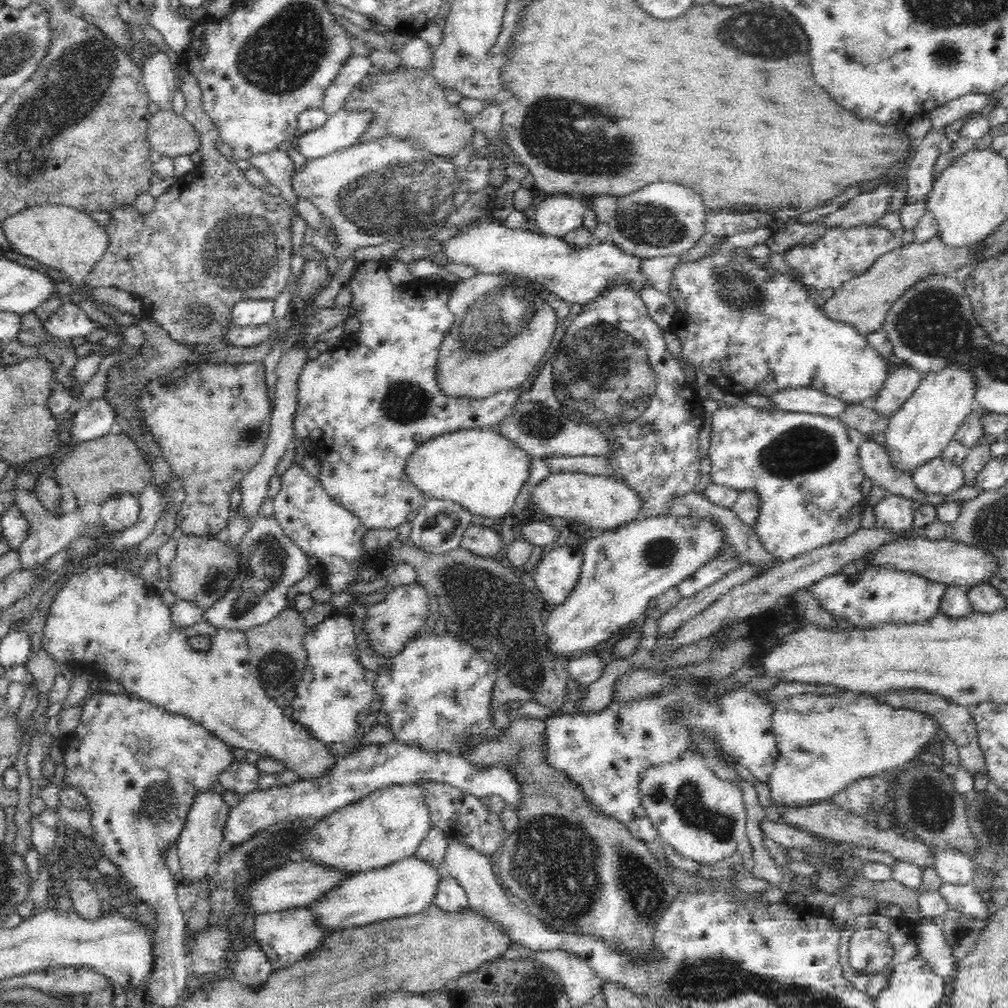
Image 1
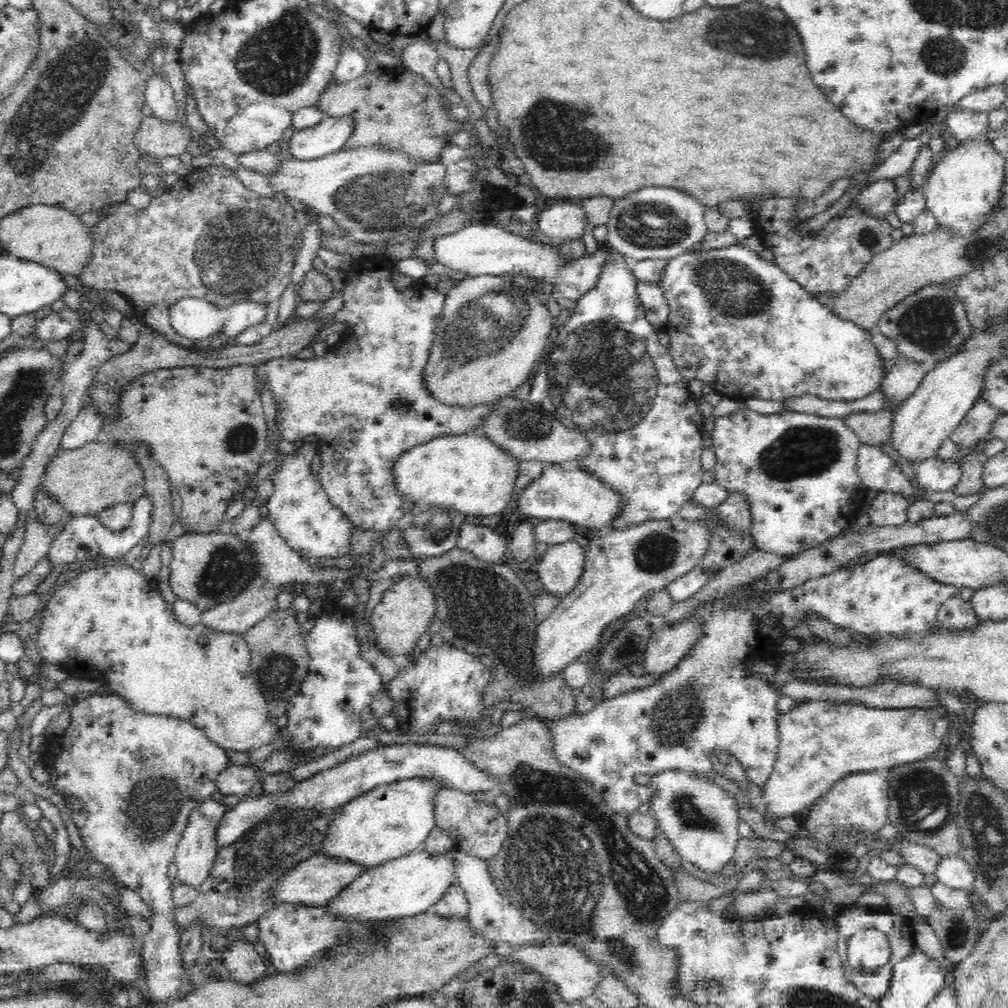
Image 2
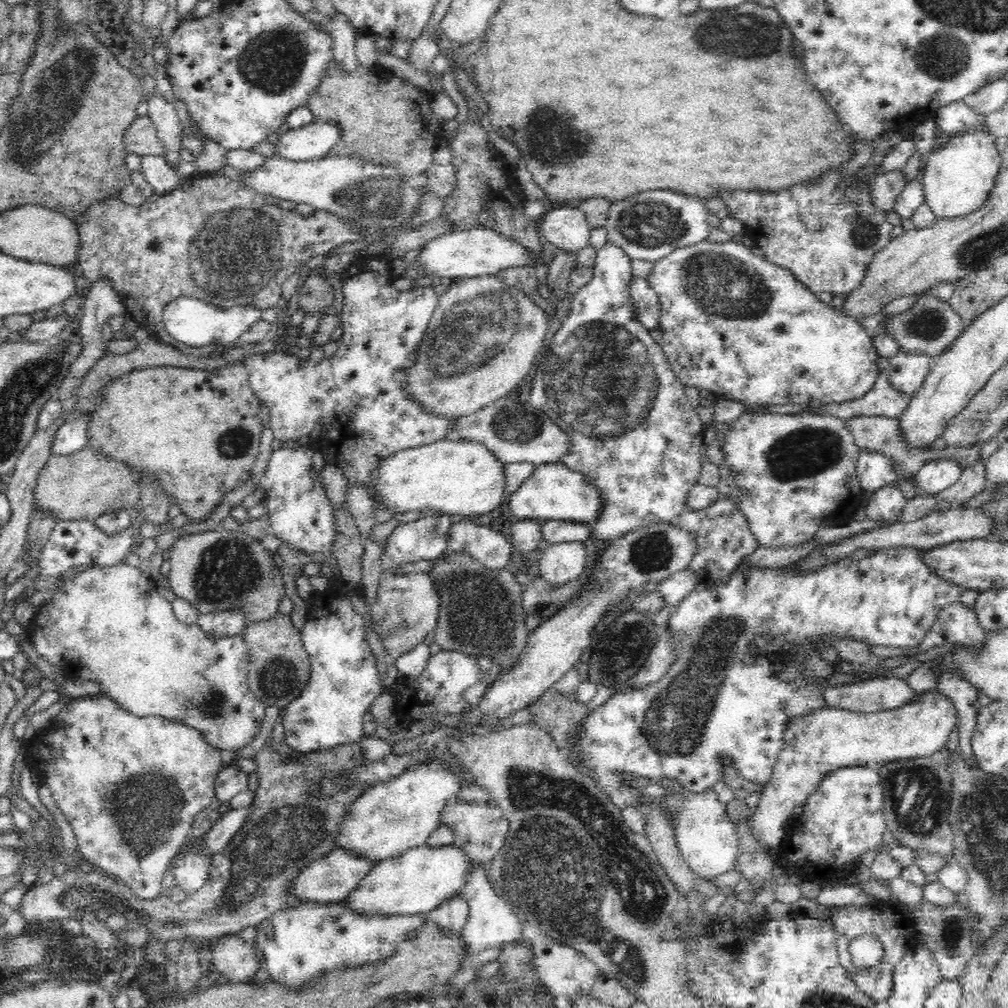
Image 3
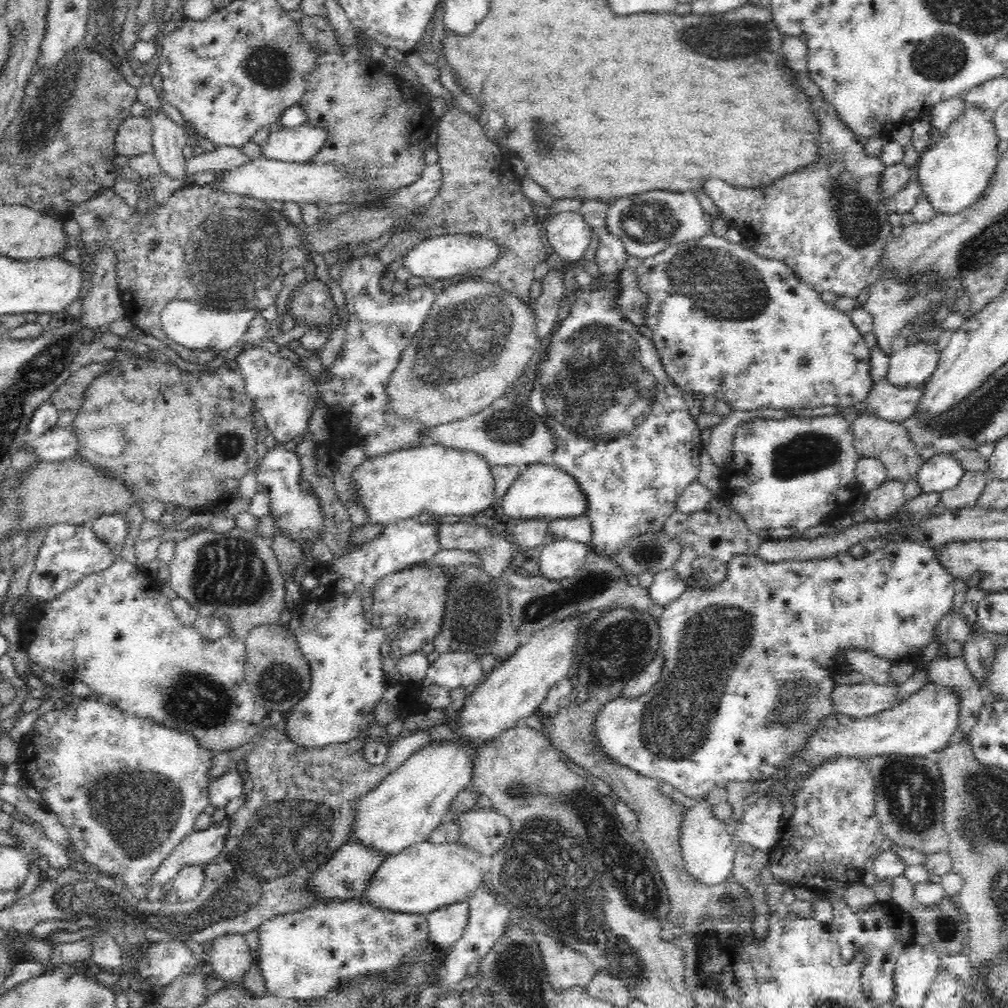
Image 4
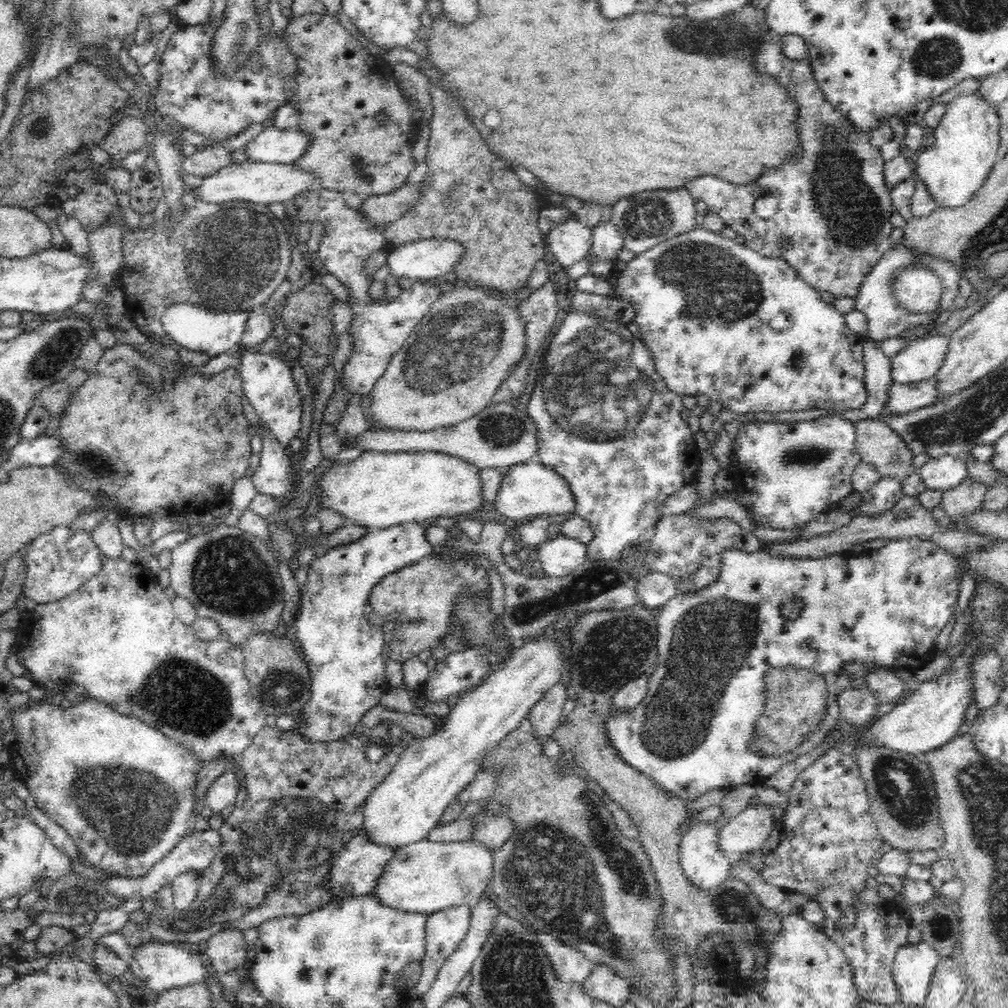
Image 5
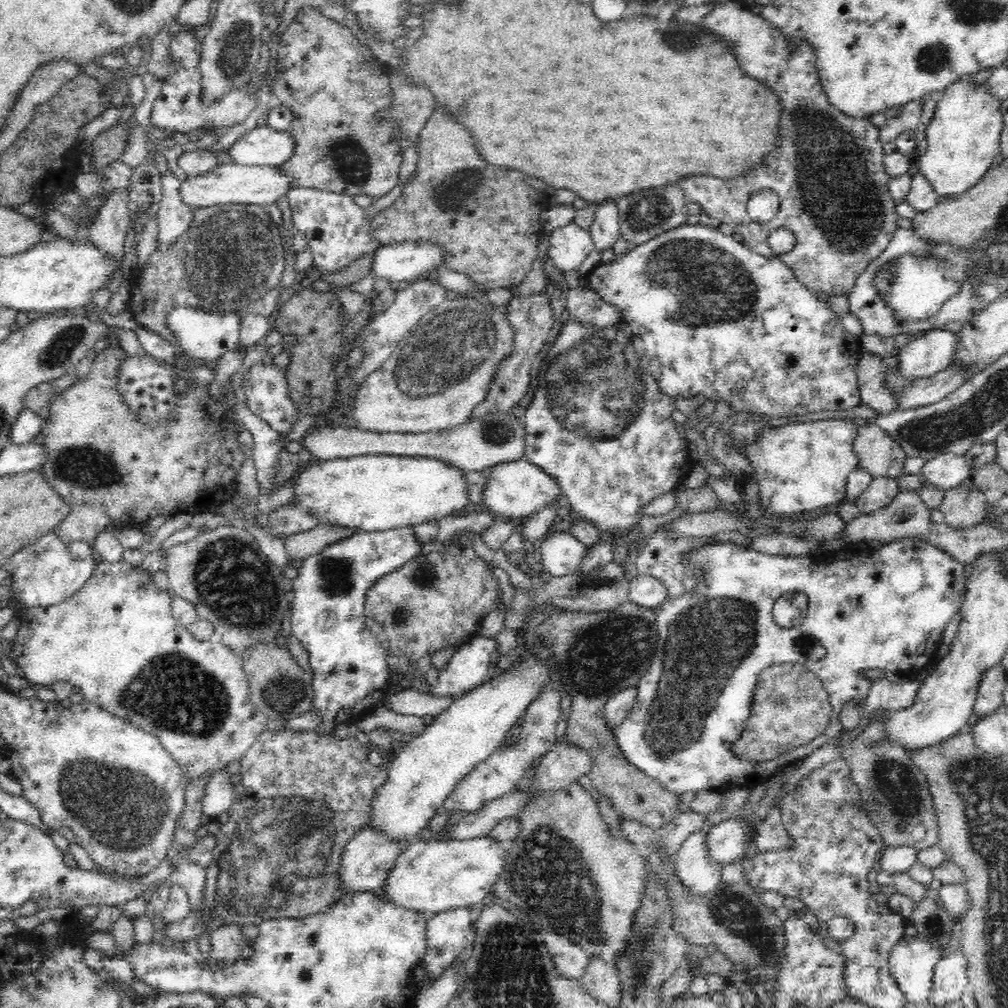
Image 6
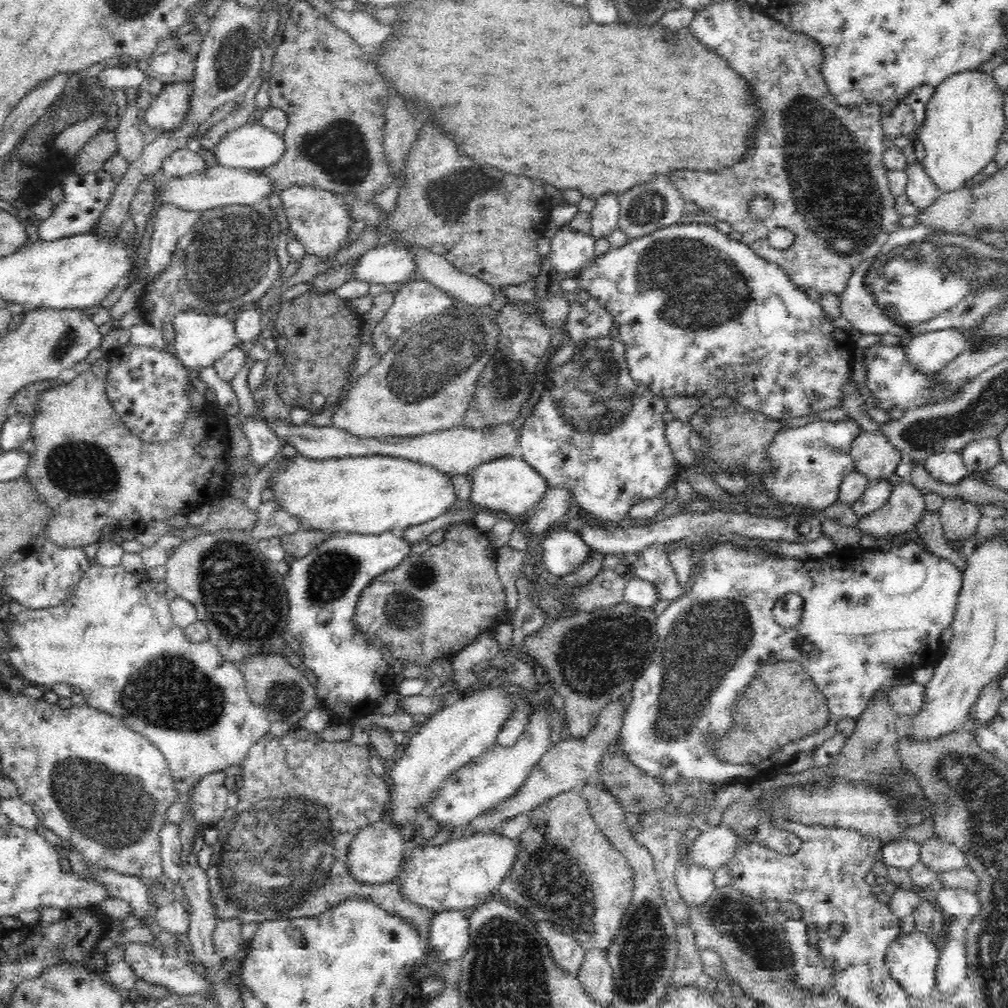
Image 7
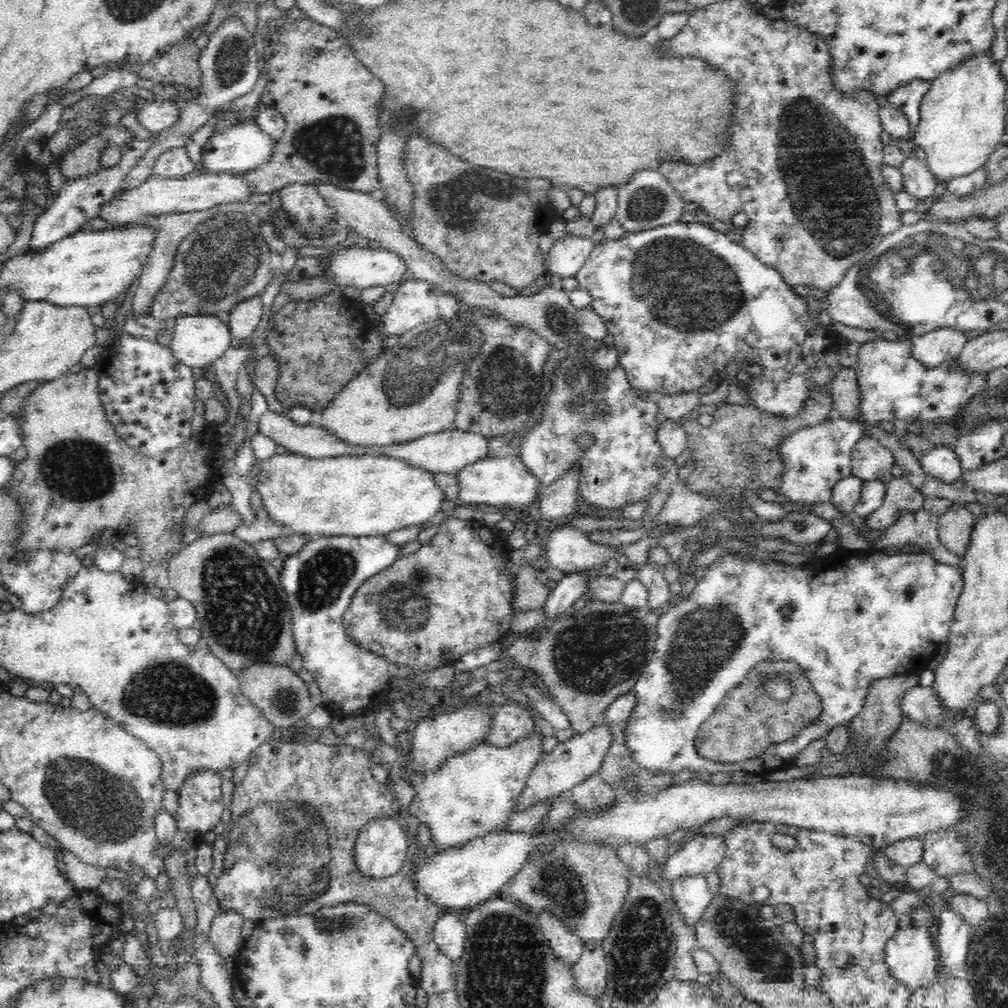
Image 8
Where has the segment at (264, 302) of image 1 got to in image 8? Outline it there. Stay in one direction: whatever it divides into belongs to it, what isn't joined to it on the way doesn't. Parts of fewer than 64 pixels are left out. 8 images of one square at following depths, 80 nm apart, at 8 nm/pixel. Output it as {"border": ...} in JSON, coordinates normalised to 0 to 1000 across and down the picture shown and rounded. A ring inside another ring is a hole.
{"border":[[[181,313],[174,322],[169,345],[181,361],[191,366],[211,361],[232,337],[228,323],[213,313]]]}

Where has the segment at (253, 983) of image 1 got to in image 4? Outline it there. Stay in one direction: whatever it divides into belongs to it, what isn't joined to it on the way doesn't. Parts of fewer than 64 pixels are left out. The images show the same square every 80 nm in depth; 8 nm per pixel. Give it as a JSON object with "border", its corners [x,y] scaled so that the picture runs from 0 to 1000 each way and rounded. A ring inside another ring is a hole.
{"border":[[[240,926],[230,927],[229,929],[216,929],[211,932],[205,938],[205,950],[218,971],[226,975],[238,975],[242,972],[242,968],[246,966],[246,962],[250,960],[252,952],[250,952],[250,944],[247,939],[250,937],[250,931]]]}

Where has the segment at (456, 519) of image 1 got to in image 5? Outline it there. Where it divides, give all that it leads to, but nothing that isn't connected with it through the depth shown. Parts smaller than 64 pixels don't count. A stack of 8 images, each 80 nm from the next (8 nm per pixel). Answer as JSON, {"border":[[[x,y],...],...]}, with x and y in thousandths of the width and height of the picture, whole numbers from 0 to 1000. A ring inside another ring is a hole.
{"border":[[[405,518],[395,522],[389,522],[387,524],[367,525],[366,530],[362,534],[359,534],[356,538],[327,544],[325,548],[321,550],[321,552],[317,554],[313,553],[310,556],[310,559],[305,563],[306,575],[302,580],[297,580],[298,589],[300,590],[300,599],[298,599],[295,613],[292,618],[294,633],[296,634],[296,639],[298,639],[297,645],[299,645],[303,657],[306,658],[305,661],[307,662],[307,667],[309,668],[310,688],[308,689],[306,696],[297,704],[297,713],[291,722],[291,724],[294,725],[302,734],[305,734],[309,737],[323,737],[333,734],[341,734],[345,729],[354,728],[354,726],[351,725],[354,724],[353,720],[356,720],[355,722],[359,723],[357,716],[359,716],[359,712],[361,712],[361,708],[363,708],[365,704],[369,704],[371,700],[377,699],[379,688],[385,682],[384,676],[382,675],[382,661],[384,657],[382,657],[379,653],[380,646],[384,645],[384,633],[382,629],[374,626],[369,615],[362,614],[361,604],[366,598],[368,586],[377,577],[377,575],[379,575],[379,573],[396,567],[399,563],[415,559],[421,554],[429,553],[430,548],[431,542],[425,535],[424,522],[421,522],[417,519]]]}

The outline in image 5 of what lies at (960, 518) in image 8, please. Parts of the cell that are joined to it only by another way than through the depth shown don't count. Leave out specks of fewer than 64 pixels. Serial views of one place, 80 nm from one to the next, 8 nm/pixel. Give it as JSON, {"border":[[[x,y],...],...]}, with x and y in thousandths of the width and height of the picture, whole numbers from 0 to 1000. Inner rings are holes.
{"border":[[[958,471],[954,480],[936,487],[935,504],[940,514],[951,513],[961,508],[974,505],[974,497],[981,482]]]}

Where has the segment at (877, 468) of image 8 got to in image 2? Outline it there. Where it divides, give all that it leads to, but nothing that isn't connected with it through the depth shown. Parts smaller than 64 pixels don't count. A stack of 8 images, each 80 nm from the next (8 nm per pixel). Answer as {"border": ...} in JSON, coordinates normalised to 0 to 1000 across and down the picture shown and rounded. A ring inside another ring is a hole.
{"border":[[[885,407],[847,408],[836,416],[841,425],[851,430],[854,439],[875,442],[883,435]]]}

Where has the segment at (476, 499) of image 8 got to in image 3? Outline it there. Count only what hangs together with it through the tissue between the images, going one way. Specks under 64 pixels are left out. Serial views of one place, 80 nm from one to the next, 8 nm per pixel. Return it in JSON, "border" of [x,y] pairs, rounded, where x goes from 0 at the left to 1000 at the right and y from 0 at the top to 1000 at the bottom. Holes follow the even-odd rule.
{"border":[[[538,459],[532,462],[526,474],[502,497],[510,512],[517,515],[540,514],[545,516],[569,517],[588,523],[595,516],[600,504],[597,485],[589,482],[576,468],[556,459]]]}

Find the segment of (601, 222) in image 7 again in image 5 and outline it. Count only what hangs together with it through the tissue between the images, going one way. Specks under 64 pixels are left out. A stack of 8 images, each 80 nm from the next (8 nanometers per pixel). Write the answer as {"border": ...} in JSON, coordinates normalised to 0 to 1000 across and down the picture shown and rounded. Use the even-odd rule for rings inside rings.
{"border":[[[601,213],[593,224],[588,227],[588,243],[586,249],[589,250],[592,258],[603,258],[608,260],[610,265],[611,258],[619,245],[618,236],[615,231],[608,225]]]}

